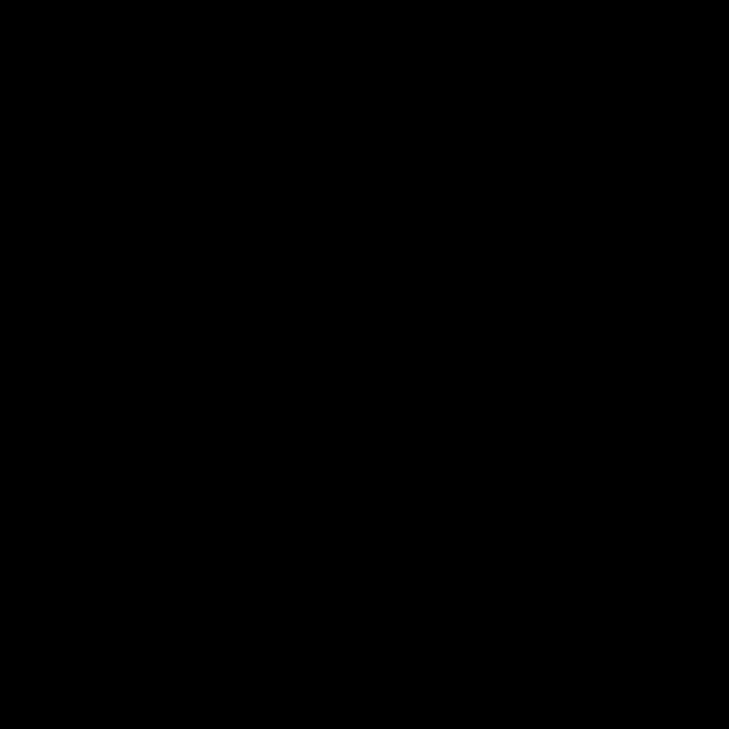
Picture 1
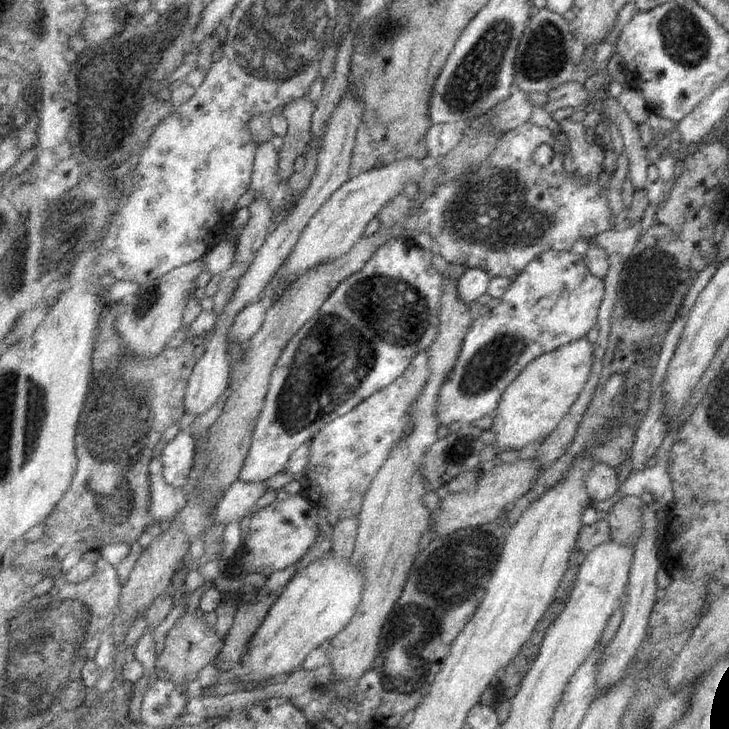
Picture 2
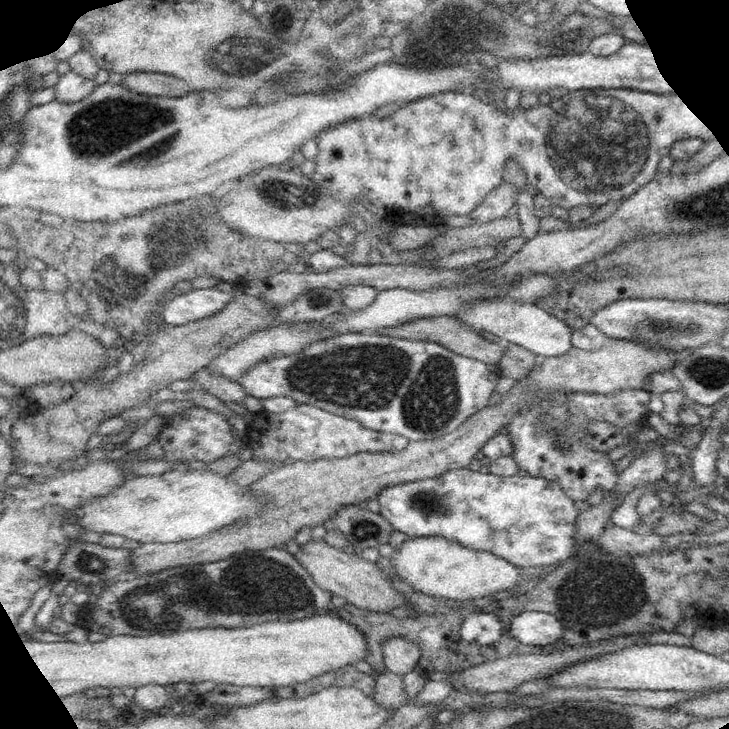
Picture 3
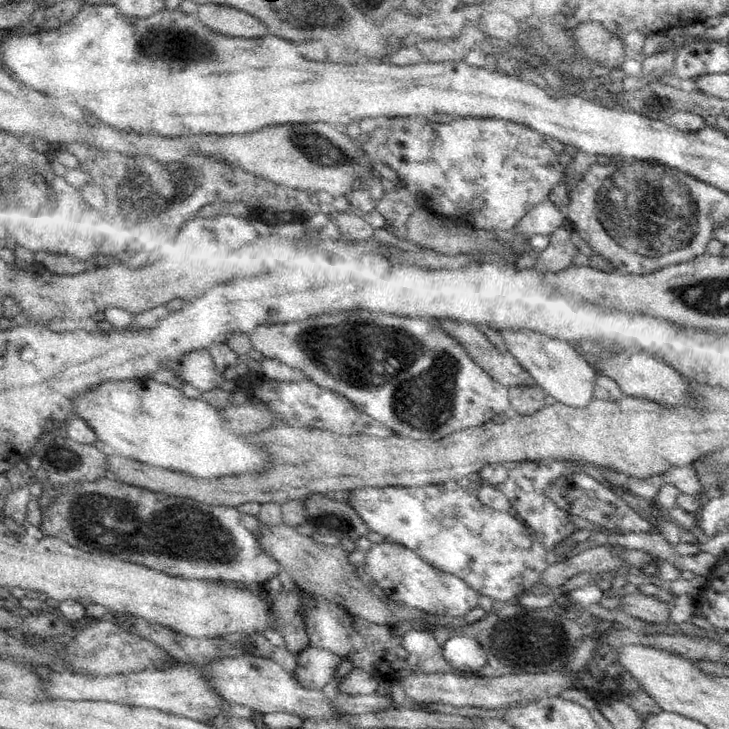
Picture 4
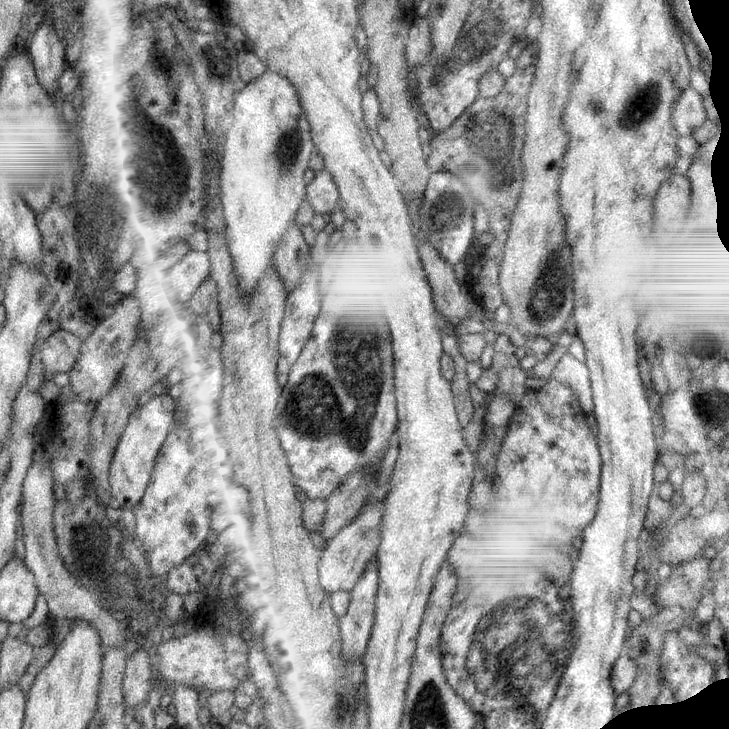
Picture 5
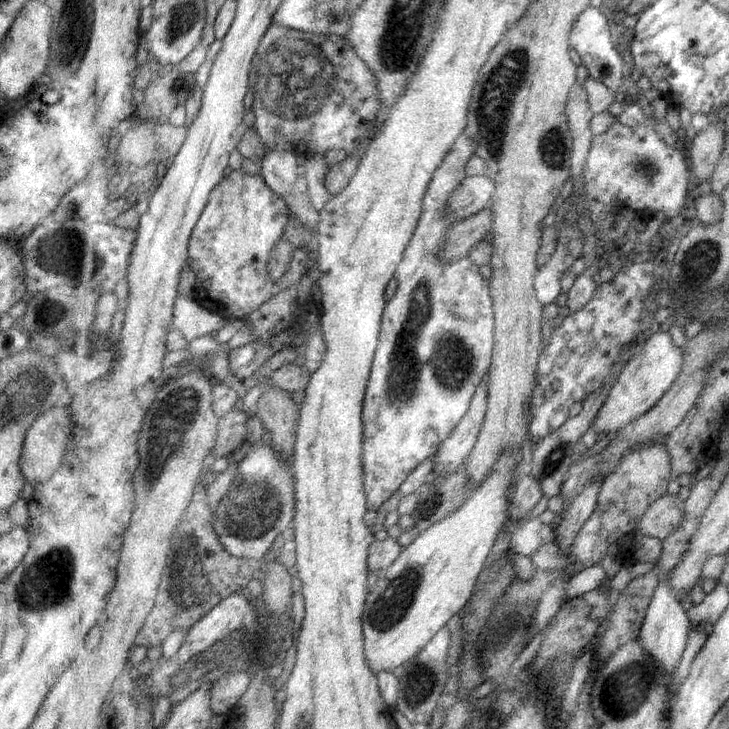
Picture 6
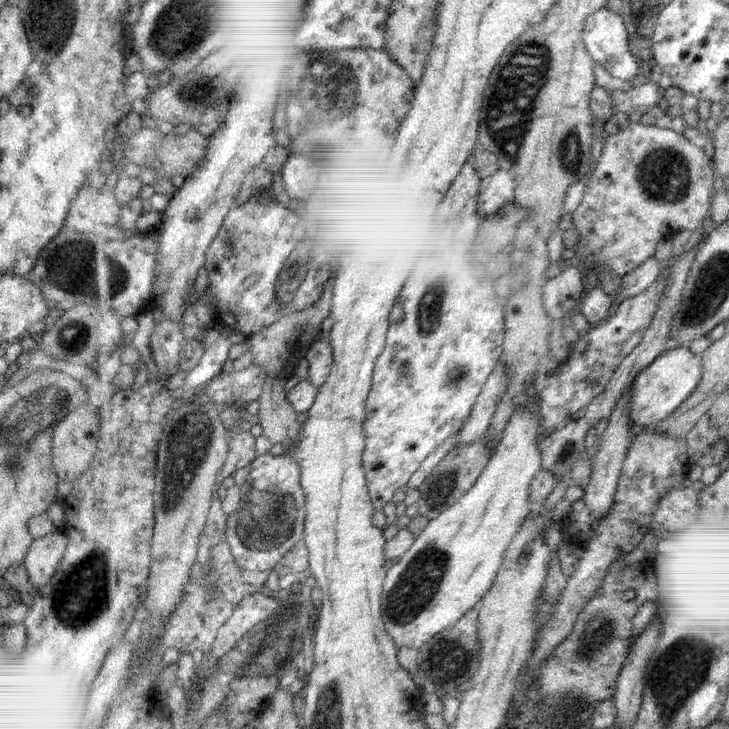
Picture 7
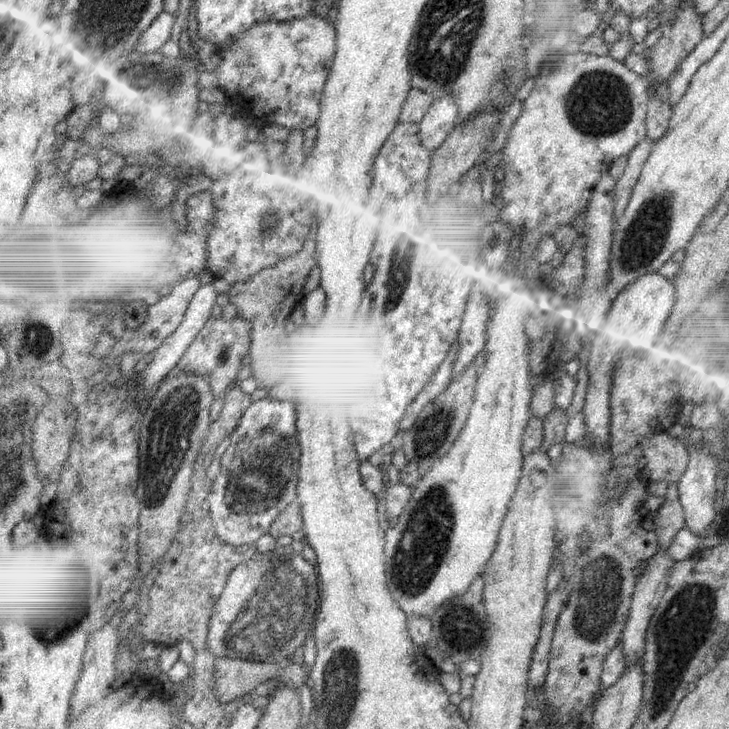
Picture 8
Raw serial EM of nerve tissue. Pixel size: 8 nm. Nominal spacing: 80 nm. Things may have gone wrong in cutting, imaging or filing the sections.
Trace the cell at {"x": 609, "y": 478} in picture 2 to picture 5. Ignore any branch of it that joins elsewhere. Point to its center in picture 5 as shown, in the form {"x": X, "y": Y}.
{"x": 102, "y": 352}

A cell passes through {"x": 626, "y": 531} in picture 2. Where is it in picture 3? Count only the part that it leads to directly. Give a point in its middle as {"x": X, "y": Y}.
{"x": 390, "y": 693}

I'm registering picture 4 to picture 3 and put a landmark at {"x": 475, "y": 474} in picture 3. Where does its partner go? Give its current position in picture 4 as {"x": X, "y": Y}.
{"x": 456, "y": 492}

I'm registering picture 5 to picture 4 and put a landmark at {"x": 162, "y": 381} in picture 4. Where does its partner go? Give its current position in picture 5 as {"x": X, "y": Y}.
{"x": 312, "y": 143}

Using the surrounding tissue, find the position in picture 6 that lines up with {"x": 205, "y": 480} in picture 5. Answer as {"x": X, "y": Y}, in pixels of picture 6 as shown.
{"x": 577, "y": 341}

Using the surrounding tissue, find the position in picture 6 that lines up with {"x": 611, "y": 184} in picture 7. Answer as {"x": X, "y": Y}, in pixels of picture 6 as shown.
{"x": 593, "y": 176}

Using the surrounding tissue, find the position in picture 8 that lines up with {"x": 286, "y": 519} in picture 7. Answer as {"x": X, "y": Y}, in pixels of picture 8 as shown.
{"x": 273, "y": 479}

